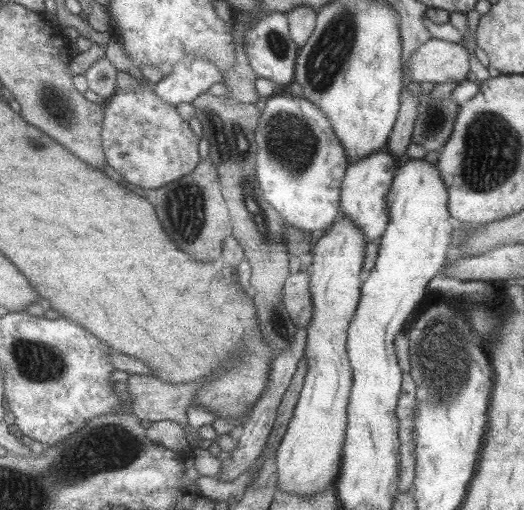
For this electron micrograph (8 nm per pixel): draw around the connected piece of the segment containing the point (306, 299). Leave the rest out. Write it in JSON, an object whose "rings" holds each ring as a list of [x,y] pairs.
{"rings":[[[307,271],[291,273],[282,290],[286,312],[296,328],[306,328],[312,317],[313,305],[309,290],[310,275]]]}

